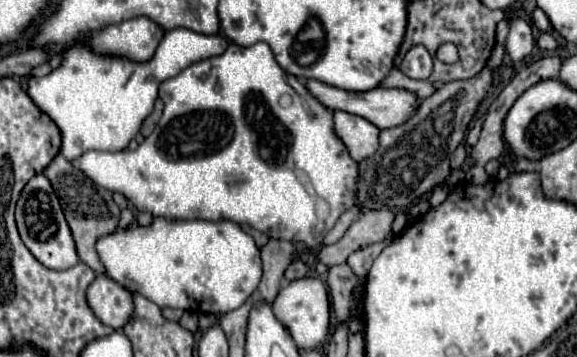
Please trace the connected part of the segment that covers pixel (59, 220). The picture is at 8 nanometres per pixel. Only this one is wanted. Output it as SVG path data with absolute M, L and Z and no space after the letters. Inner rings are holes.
M34 175L22 189L18 205L16 205L16 223L20 237L24 245L32 251L32 255L48 269L68 269L76 265L78 253L76 245L70 233L70 227L66 223L66 217L62 213L62 207L58 203L58 197L50 185L50 181L44 175Z

